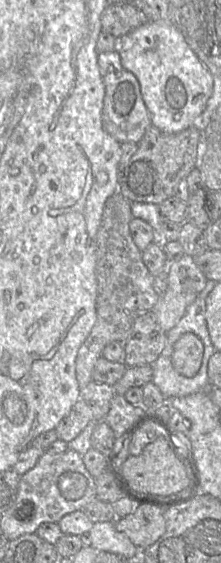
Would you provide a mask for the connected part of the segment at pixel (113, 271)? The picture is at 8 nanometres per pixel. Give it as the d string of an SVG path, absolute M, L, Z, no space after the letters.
M116 192L106 201L96 245L97 321L76 359L76 375L81 389L92 381L93 369L105 346L115 341L124 343L136 318L151 311L160 298L153 288L154 276L143 263L142 252L131 237L129 224L132 219L131 204L120 193Z

